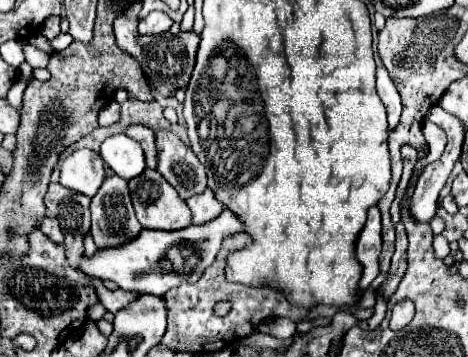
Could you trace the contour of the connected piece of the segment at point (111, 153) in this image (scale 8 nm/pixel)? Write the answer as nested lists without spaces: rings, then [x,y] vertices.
[[[116,134],[104,140],[100,148],[102,160],[124,180],[132,180],[140,176],[146,168],[144,162],[144,152],[140,144],[126,134]]]

